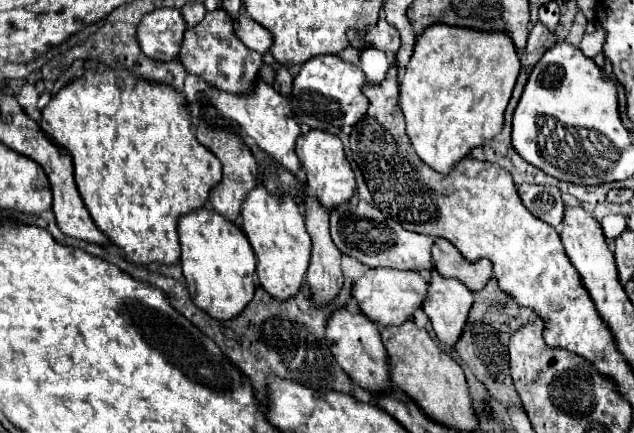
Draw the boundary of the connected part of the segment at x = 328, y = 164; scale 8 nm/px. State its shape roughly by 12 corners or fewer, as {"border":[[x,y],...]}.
{"border":[[310,130],[296,142],[308,192],[324,210],[356,194],[338,136]]}

